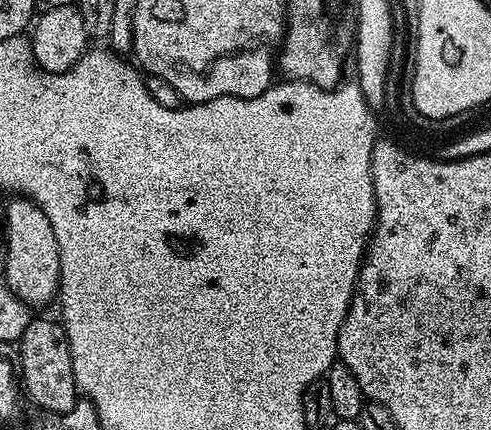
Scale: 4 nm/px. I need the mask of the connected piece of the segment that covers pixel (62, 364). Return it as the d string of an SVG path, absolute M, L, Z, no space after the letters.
M34 317L21 333L17 348L17 354L21 357L19 382L24 393L26 390L30 400L38 406L36 409L46 414L71 412L71 408L79 401L79 387L75 384L73 371L73 347L67 340L64 325L60 321L52 322L49 318Z

